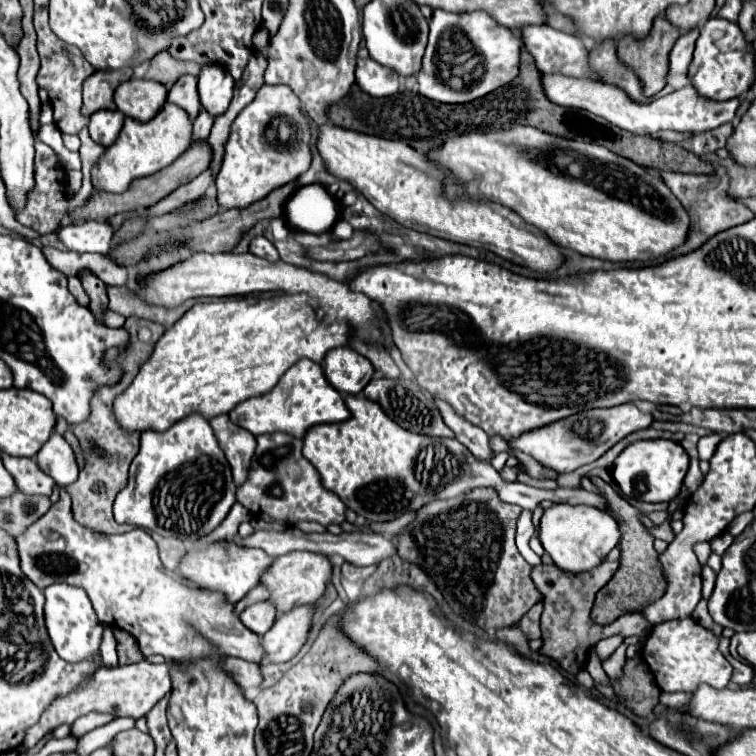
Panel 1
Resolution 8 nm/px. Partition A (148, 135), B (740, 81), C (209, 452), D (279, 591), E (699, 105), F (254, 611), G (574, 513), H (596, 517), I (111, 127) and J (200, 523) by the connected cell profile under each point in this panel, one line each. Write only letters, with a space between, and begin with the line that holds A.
A
B
C J
D
E
F
G H
I

